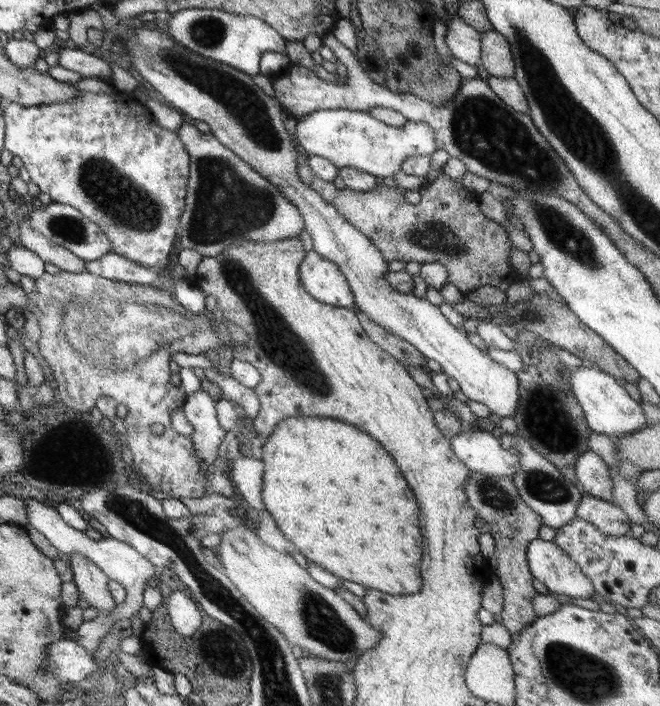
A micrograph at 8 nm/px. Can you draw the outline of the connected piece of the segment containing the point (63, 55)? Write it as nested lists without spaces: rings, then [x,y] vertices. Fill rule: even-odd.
[[[83,48],[60,50],[59,64],[66,70],[78,72],[83,78],[97,78],[111,84],[112,68],[110,69],[110,64],[99,57],[86,53]]]

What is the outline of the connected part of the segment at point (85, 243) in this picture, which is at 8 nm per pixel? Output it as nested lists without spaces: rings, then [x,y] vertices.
[[[51,202],[44,206],[37,203],[32,214],[25,214],[25,216],[30,218],[30,224],[32,224],[32,228],[36,232],[40,232],[48,240],[52,240],[52,242],[66,247],[72,254],[79,256],[80,259],[86,262],[98,260],[104,254],[112,251],[109,236],[100,231],[98,224],[94,224],[92,220],[88,220],[88,218],[82,216],[82,213],[73,206],[58,202]]]

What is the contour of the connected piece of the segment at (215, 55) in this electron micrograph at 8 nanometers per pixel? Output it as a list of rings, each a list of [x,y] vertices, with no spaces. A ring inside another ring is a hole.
[[[189,8],[175,12],[164,30],[178,45],[184,45],[208,59],[233,66],[250,76],[256,76],[264,53],[279,52],[286,55],[286,40],[264,20],[250,15],[233,15],[218,9]]]

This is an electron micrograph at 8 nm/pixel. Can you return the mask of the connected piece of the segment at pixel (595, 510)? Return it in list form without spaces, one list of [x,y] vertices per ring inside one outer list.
[[[583,494],[576,508],[576,516],[587,520],[606,536],[624,536],[630,534],[630,519],[613,502]]]

